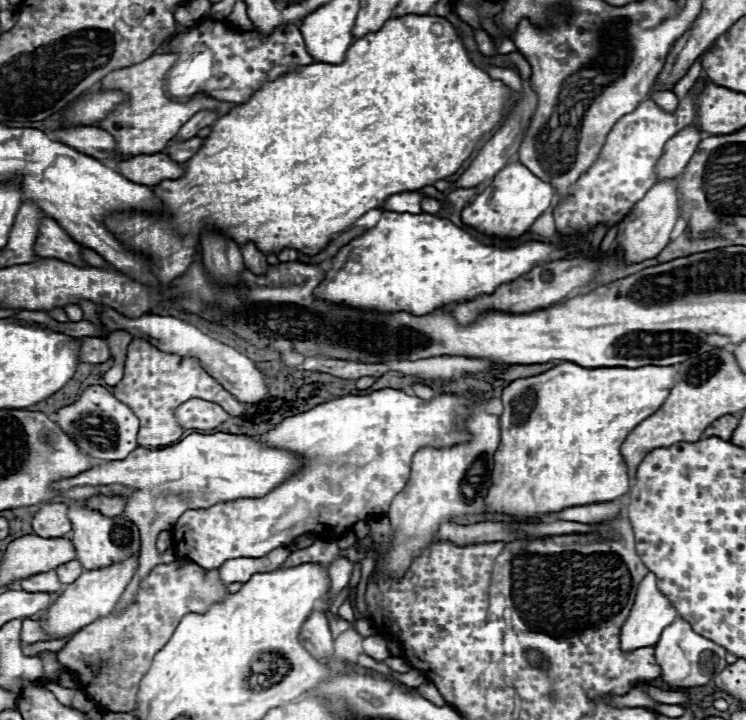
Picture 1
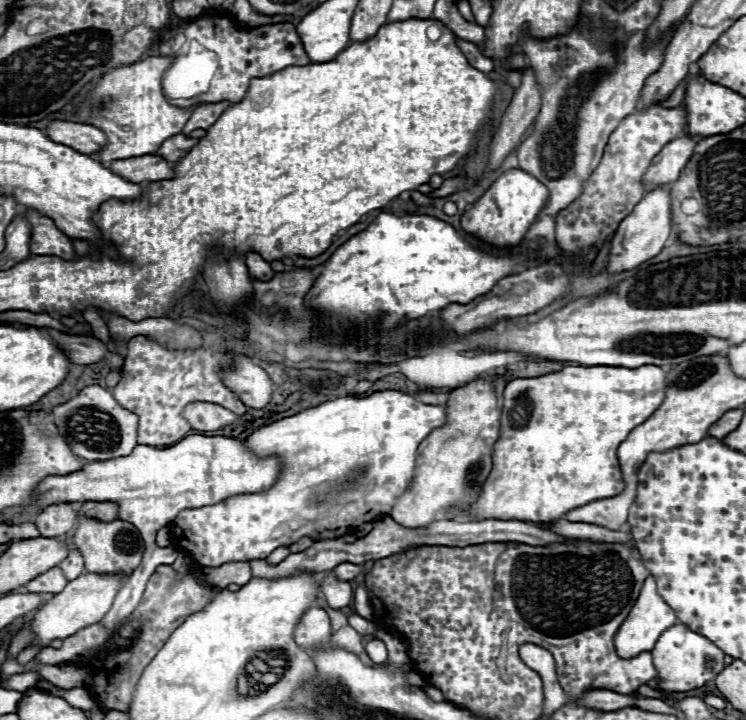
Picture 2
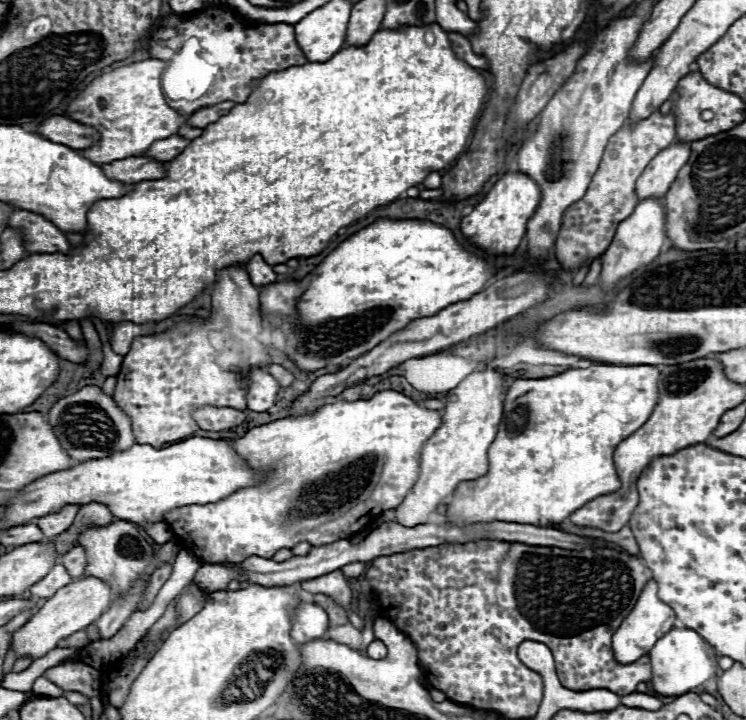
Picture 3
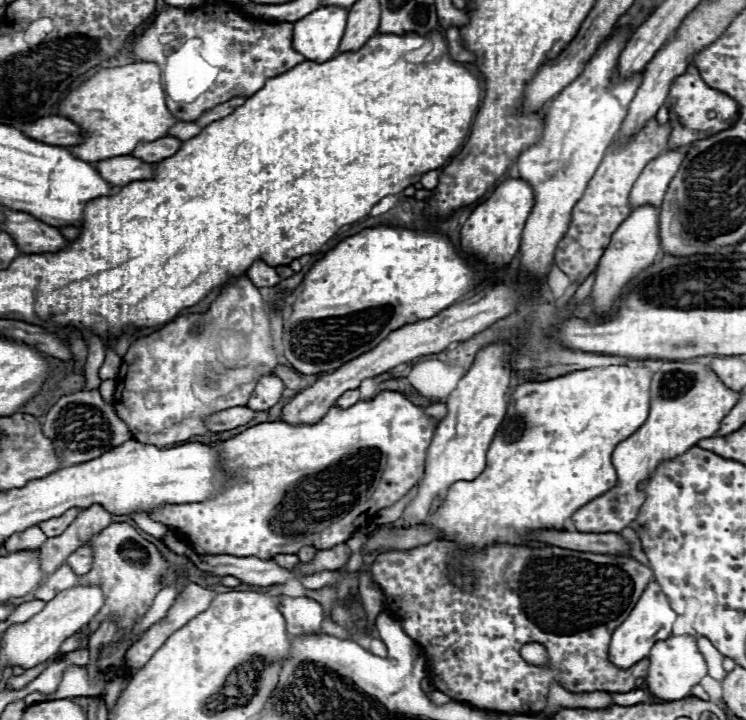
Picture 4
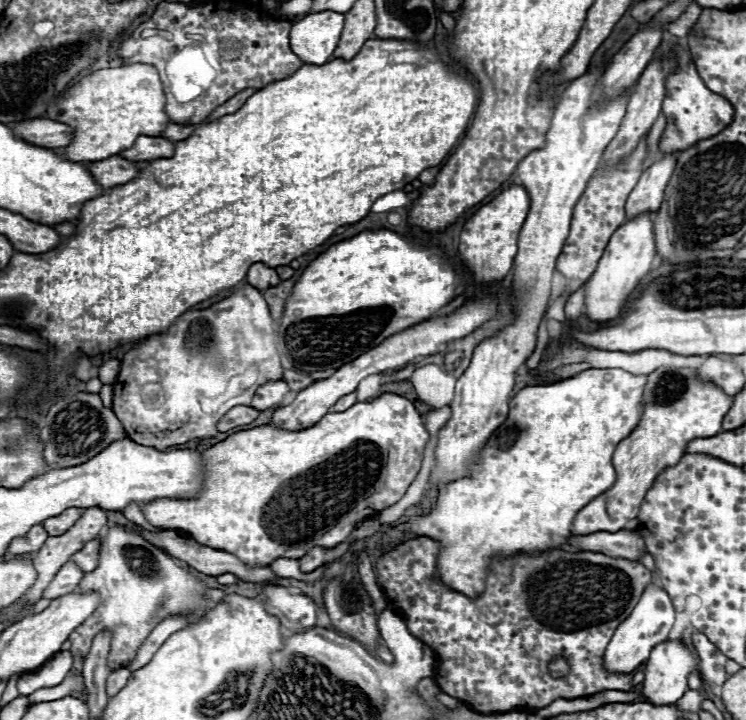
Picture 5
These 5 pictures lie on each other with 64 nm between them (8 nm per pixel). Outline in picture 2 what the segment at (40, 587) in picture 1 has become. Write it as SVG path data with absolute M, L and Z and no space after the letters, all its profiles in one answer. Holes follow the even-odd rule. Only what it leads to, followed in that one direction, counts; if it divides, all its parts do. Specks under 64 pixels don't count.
M56 566L56 568L52 568L52 570L48 570L48 572L44 572L44 574L40 574L40 576L36 576L34 580L30 580L28 584L26 584L26 590L28 592L34 592L34 594L40 594L40 592L44 592L44 594L58 594L58 592L62 592L62 588L66 586L68 582L66 582L66 578L62 576L62 570Z

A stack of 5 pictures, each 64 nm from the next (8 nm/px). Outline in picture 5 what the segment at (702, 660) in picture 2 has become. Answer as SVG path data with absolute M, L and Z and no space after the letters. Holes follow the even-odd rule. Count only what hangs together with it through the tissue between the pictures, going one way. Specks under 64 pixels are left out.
M666 640L654 646L650 658L646 660L646 680L642 684L642 694L650 704L674 704L688 692L688 676L692 672L700 674L700 670L700 658L692 648L688 648L682 640Z

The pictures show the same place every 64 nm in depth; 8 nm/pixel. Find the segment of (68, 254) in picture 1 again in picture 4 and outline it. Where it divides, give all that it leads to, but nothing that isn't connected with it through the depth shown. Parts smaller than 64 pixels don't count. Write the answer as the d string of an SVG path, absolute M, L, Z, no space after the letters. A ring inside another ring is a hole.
M6 210L4 214L6 220L2 222L2 230L16 240L22 254L44 254L66 248L66 238L58 228L44 224L26 212Z

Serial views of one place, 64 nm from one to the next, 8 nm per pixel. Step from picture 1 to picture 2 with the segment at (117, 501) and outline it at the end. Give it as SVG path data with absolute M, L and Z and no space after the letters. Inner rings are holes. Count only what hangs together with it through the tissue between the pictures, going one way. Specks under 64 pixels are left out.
M86 502L80 508L82 516L90 516L90 518L98 518L98 520L116 520L118 518L118 504L116 502Z

